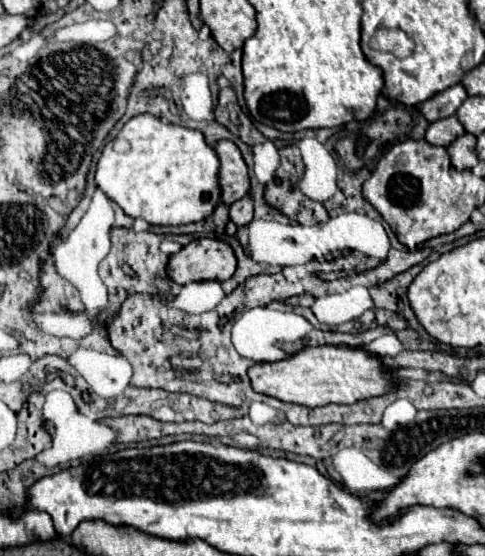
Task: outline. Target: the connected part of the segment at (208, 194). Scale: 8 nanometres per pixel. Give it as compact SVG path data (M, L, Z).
M138 114L104 146L96 164L96 184L130 218L142 218L156 226L190 224L204 220L218 206L218 156L206 144L202 132L176 124L162 124L160 118L152 114Z

